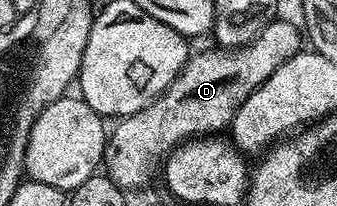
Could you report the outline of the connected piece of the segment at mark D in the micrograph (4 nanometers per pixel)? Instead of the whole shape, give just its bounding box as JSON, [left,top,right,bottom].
[105,21,305,185]

